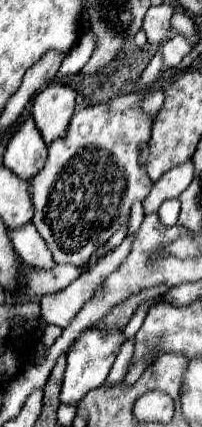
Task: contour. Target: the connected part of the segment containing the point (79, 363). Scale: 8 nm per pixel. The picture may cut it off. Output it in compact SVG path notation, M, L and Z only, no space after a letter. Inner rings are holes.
M84 330L74 344L68 348L68 366L64 372L62 392L60 392L60 404L78 404L90 390L98 388L106 378L108 372L116 360L116 354L120 352L120 346L126 342L126 336L122 332L102 334L100 330Z

